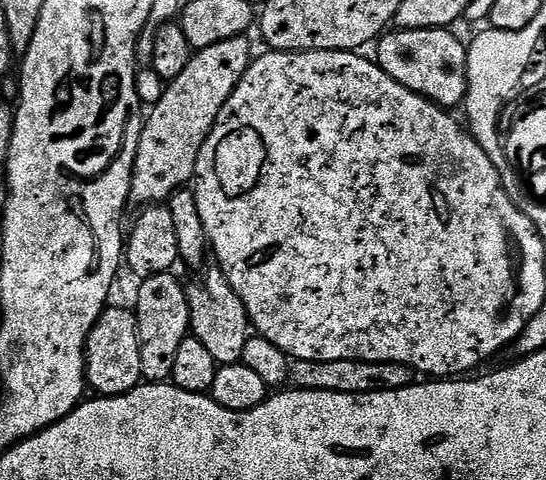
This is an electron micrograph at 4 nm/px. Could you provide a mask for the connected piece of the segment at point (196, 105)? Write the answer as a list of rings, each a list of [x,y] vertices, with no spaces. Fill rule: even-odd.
[[[235,36],[226,42],[218,42],[214,46],[206,46],[199,49],[193,55],[192,60],[173,80],[167,81],[162,98],[157,104],[151,105],[144,121],[144,129],[138,142],[138,154],[134,158],[134,170],[132,171],[132,185],[130,186],[129,201],[139,206],[160,206],[172,199],[175,192],[181,191],[184,184],[193,179],[196,174],[196,163],[200,157],[202,146],[206,138],[211,134],[216,125],[218,114],[222,106],[234,94],[238,82],[246,74],[246,70],[254,59],[252,44],[244,36]]]

